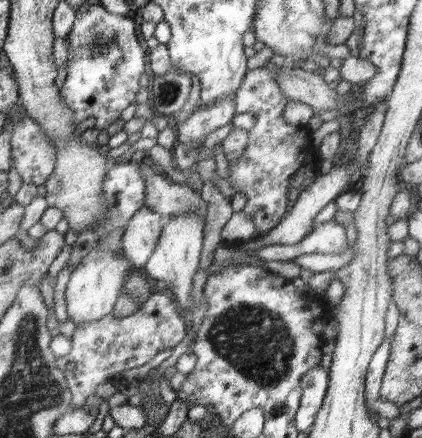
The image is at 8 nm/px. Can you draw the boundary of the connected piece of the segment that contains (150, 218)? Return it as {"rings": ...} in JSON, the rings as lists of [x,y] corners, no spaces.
{"rings":[[[147,205],[134,214],[123,233],[123,251],[131,265],[142,267],[150,259],[168,217],[152,211]]]}

